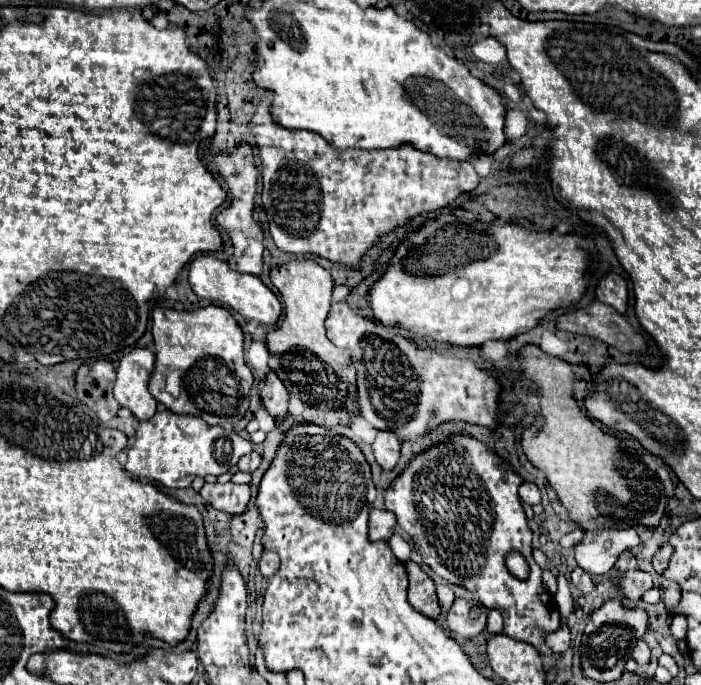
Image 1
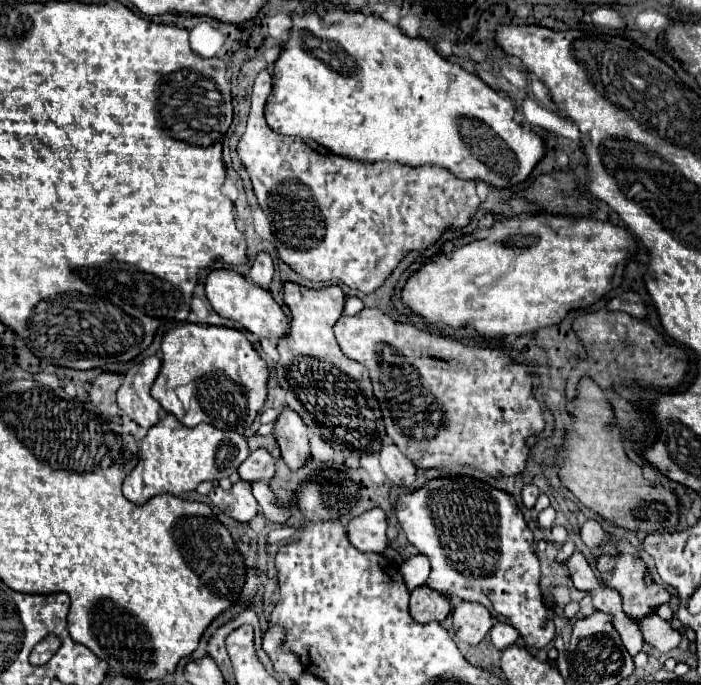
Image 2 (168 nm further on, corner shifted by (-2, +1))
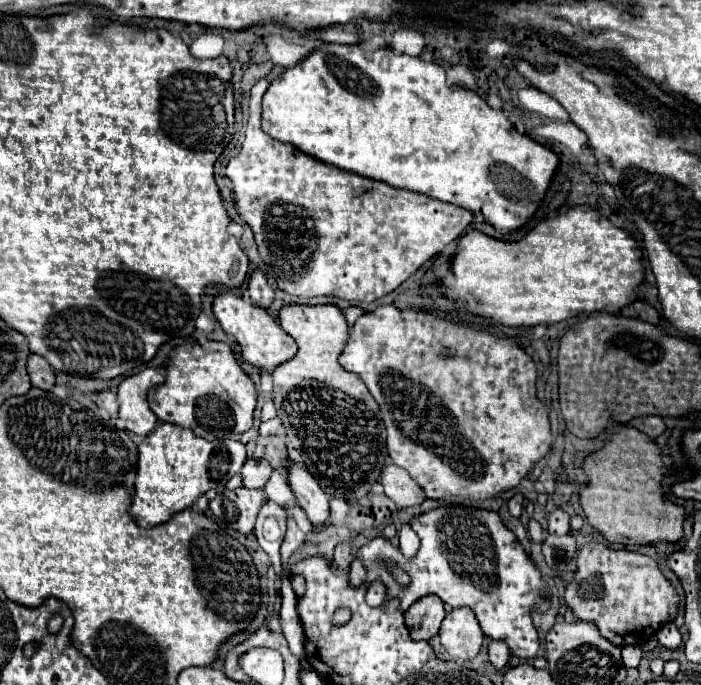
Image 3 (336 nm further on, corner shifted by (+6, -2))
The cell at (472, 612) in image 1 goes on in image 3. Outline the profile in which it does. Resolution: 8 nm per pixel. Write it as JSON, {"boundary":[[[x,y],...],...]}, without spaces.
{"boundary":[[[459,607],[443,619],[439,639],[451,657],[471,661],[477,657],[485,635],[475,619],[475,613],[469,607]]]}

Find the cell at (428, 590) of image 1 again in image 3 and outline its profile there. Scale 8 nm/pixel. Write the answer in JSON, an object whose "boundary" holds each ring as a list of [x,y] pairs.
{"boundary":[[[421,597],[405,611],[405,625],[413,641],[429,641],[439,633],[441,621],[445,619],[443,601],[439,597]]]}

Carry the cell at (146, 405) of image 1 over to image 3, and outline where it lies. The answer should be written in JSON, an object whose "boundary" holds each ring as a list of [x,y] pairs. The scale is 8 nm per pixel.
{"boundary":[[[145,367],[143,371],[127,377],[117,391],[117,401],[119,401],[119,417],[127,423],[125,427],[139,435],[139,437],[147,437],[155,425],[157,425],[157,417],[155,413],[149,409],[147,403],[147,393],[149,389],[161,385],[165,379],[165,375],[157,369]]]}

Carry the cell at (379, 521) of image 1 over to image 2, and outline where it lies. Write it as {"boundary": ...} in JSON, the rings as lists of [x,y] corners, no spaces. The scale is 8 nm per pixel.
{"boundary":[[[373,508],[355,516],[347,524],[351,544],[361,552],[383,552],[387,548],[387,518],[381,508]]]}

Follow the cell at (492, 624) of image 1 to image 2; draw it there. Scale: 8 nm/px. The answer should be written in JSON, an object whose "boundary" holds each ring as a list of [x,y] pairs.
{"boundary":[[[497,622],[497,624],[491,628],[489,636],[491,636],[491,642],[493,642],[499,650],[515,644],[515,640],[519,638],[519,634],[517,634],[509,624],[503,624],[503,622]]]}

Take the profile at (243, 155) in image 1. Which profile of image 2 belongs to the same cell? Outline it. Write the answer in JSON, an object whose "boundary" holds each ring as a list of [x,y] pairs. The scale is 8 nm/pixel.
{"boundary":[[[259,252],[257,258],[251,264],[251,270],[247,274],[247,280],[251,280],[257,286],[269,288],[271,278],[273,278],[273,258],[267,252]]]}

